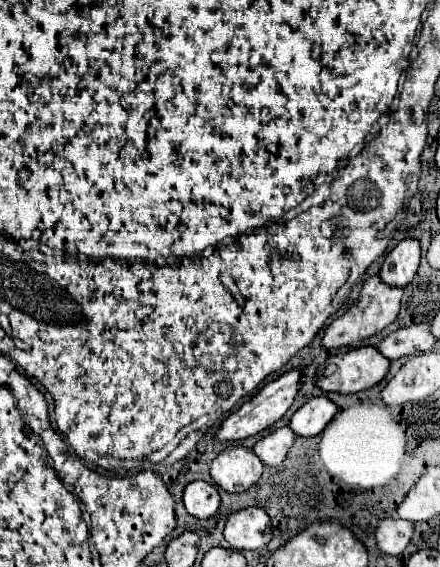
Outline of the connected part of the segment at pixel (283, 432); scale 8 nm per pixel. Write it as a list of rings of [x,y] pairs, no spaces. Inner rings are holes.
[[[279,427],[273,433],[269,433],[267,437],[263,437],[261,441],[257,441],[257,445],[253,447],[253,451],[259,455],[259,459],[263,461],[263,465],[269,467],[279,467],[287,453],[289,447],[295,443],[295,433],[289,427]]]

